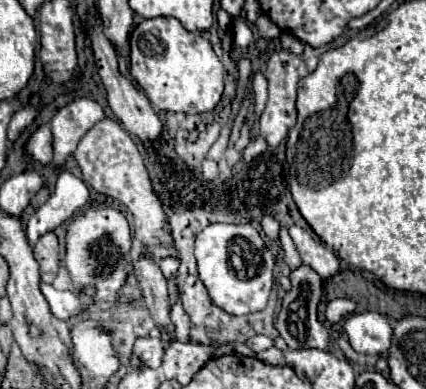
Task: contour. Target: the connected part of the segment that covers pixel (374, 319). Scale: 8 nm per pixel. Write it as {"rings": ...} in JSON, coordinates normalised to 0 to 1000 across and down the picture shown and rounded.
{"rings":[[[829,805],[805,846],[824,892],[843,907],[899,907],[918,887],[918,835],[890,805]]]}

